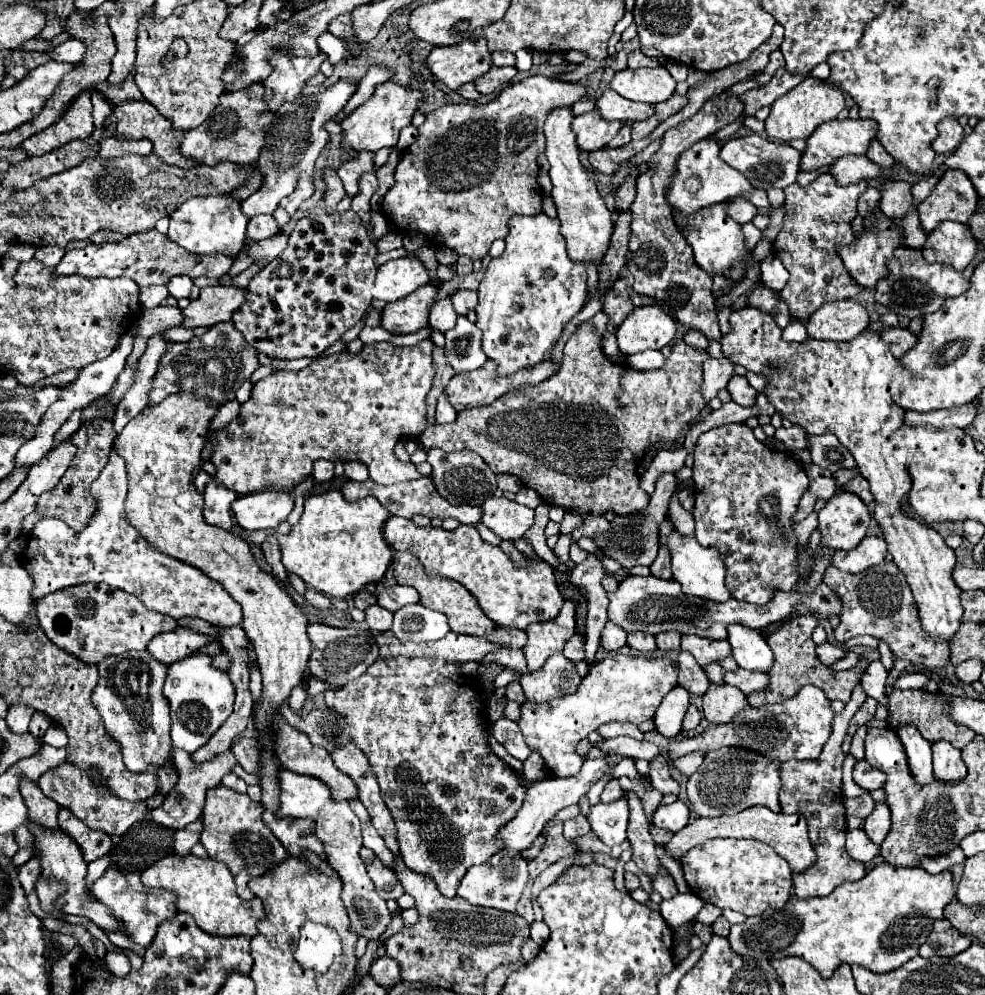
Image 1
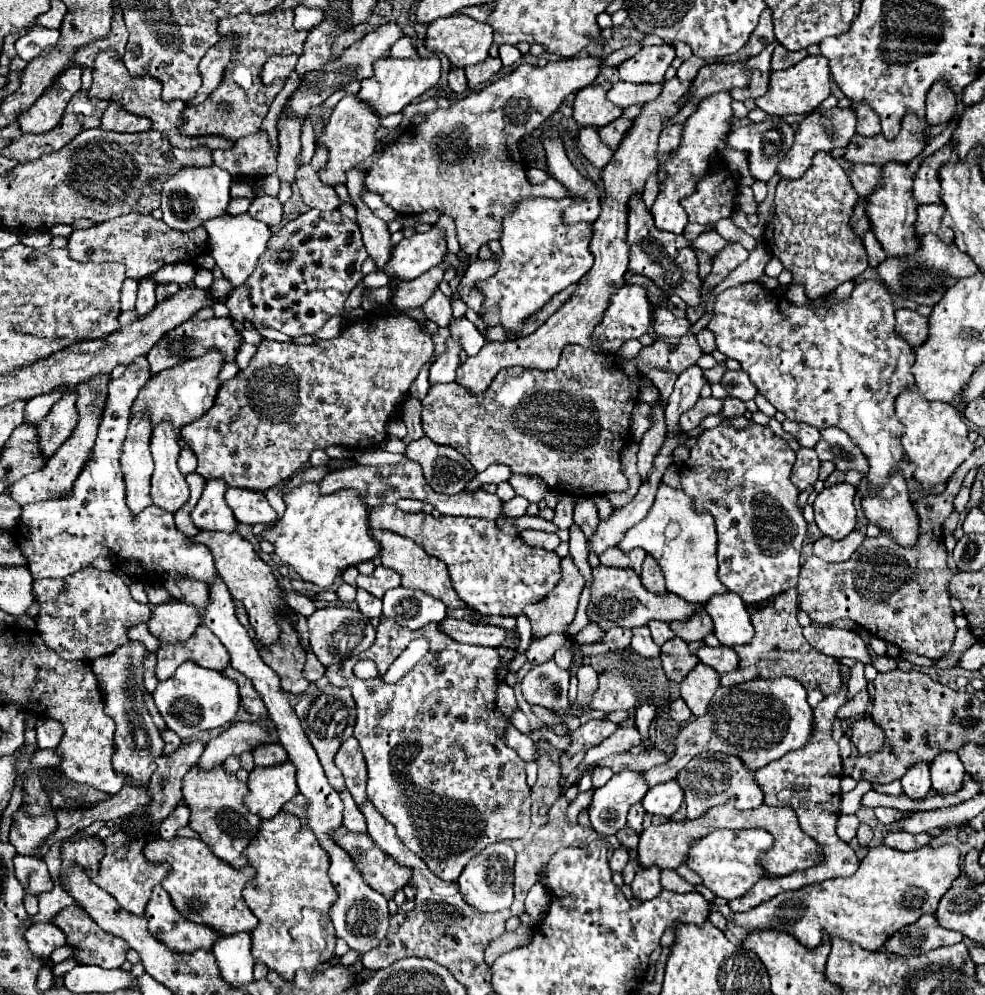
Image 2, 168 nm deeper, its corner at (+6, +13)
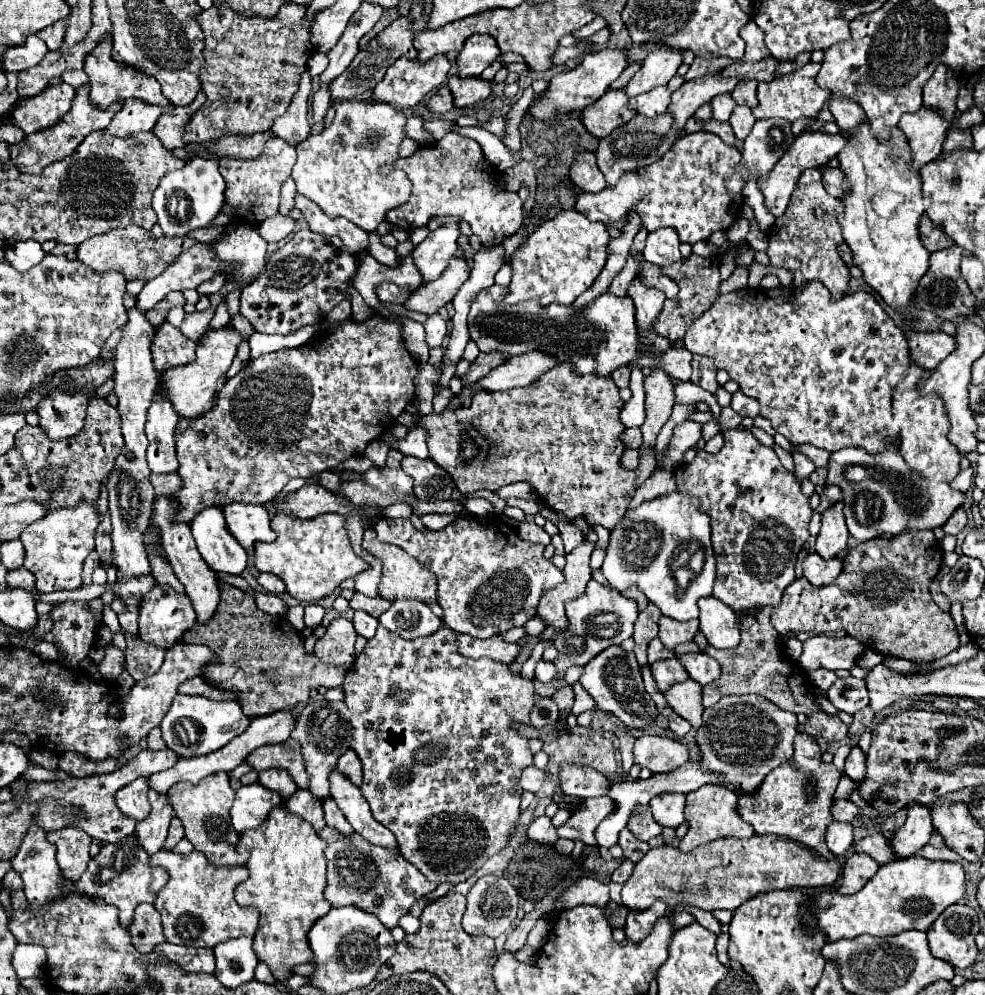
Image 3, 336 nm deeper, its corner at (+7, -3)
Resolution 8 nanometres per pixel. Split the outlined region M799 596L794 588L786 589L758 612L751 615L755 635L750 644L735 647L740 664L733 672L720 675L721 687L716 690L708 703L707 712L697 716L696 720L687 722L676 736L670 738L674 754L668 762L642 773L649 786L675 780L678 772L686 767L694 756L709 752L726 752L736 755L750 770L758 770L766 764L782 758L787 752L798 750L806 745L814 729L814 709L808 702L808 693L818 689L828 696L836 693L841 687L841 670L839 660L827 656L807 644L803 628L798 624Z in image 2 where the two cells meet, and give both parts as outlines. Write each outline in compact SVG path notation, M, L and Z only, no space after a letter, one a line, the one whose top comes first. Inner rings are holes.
M794 588L786 589L758 612L751 615L755 635L750 644L735 647L740 664L733 672L720 675L721 686L734 686L749 680L763 678L792 677L800 681L807 691L818 689L828 696L836 693L841 687L841 670L839 660L827 656L807 644L803 628L798 624L799 596Z
M792 677L758 678L730 687L721 686L708 703L706 714L687 722L676 736L670 738L674 747L672 758L642 773L646 784L654 788L657 784L675 780L678 772L701 753L736 755L743 765L755 771L787 752L802 748L814 729L814 709L808 702L808 693L804 685Z

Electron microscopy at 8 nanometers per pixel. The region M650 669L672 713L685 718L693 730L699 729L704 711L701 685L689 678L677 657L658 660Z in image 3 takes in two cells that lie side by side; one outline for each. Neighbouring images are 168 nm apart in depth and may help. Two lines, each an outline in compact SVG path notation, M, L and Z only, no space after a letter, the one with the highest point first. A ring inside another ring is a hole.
M677 657L661 659L650 665L651 675L662 693L673 684L688 680L689 676Z
M689 678L678 684L673 684L663 693L672 713L679 714L689 723L692 729L702 725L703 705L702 687Z

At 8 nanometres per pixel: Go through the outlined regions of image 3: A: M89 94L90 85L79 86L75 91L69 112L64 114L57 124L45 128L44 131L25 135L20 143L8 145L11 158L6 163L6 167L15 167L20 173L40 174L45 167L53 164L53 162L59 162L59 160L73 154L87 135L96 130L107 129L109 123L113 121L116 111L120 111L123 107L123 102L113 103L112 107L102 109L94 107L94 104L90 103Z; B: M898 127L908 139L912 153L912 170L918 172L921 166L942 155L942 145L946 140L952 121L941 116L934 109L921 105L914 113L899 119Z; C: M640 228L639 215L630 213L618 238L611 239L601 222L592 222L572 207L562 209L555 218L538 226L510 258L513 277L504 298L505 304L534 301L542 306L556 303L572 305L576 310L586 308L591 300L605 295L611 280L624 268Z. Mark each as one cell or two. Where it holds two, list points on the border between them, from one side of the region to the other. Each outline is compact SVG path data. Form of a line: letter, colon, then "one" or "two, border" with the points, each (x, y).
A: one
B: one
C: two, border (611, 239), (608, 242), (605, 265), (592, 285), (581, 293), (573, 301), (573, 304)

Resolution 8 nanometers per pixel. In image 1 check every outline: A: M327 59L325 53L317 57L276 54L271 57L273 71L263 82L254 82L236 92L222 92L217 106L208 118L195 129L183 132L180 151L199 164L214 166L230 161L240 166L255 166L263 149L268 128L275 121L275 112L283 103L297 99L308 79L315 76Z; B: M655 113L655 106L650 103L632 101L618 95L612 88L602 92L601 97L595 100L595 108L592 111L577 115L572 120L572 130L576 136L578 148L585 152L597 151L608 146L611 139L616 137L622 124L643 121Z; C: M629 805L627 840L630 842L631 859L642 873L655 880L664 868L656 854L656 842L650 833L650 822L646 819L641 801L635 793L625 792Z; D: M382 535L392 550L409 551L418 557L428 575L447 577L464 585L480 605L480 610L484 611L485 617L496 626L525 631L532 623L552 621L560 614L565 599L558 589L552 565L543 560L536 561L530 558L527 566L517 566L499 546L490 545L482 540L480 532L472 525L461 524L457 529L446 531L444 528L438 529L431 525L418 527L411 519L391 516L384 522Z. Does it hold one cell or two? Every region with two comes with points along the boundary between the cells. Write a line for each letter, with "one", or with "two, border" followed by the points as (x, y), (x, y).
A: two, border (263, 82), (263, 101), (274, 112)
B: two, border (595, 107), (604, 118), (620, 120), (623, 123)
C: one
D: one

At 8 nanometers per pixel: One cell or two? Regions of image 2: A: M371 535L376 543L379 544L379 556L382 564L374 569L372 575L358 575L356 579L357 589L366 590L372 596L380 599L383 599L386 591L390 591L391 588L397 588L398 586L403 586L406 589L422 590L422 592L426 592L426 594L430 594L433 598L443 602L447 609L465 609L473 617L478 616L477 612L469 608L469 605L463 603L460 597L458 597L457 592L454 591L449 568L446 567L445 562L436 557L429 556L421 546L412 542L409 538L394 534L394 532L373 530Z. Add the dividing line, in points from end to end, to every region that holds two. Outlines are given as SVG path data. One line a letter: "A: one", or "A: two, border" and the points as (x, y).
A: two, border (381, 565), (393, 569), (400, 576), (401, 585)

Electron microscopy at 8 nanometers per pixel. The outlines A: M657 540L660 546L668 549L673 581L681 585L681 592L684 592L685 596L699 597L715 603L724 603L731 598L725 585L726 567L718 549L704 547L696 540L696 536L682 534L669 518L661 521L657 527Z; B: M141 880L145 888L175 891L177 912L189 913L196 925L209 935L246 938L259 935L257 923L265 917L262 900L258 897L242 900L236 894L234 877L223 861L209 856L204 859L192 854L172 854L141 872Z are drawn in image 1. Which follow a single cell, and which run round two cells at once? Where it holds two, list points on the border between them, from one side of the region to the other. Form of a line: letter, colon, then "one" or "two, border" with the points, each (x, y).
A: one
B: one

